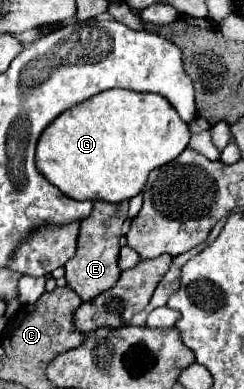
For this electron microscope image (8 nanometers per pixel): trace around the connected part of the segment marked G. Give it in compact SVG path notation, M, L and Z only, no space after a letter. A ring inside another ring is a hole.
M109 89L99 95L85 99L73 109L63 111L47 129L41 133L35 151L35 165L43 177L55 185L61 193L77 201L109 201L121 203L135 197L147 181L147 175L173 161L189 145L189 125L181 121L167 99L153 93L135 93L125 89Z

